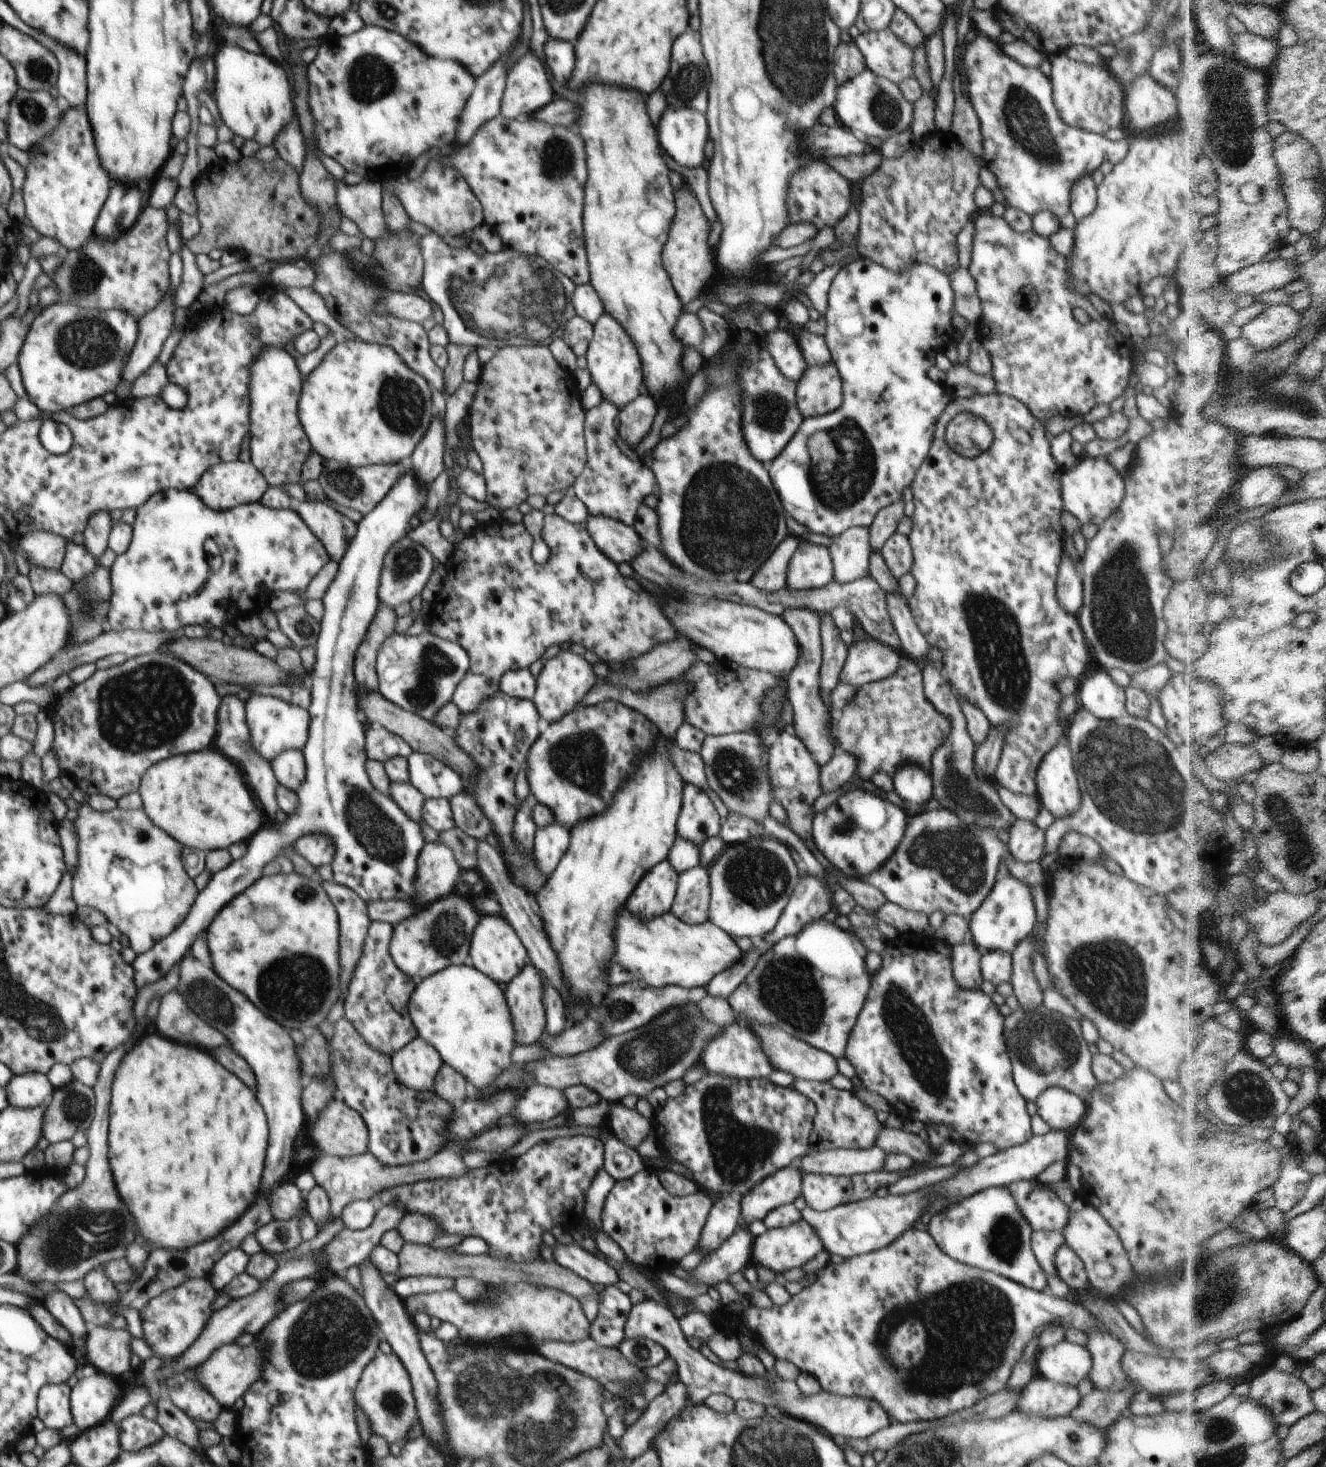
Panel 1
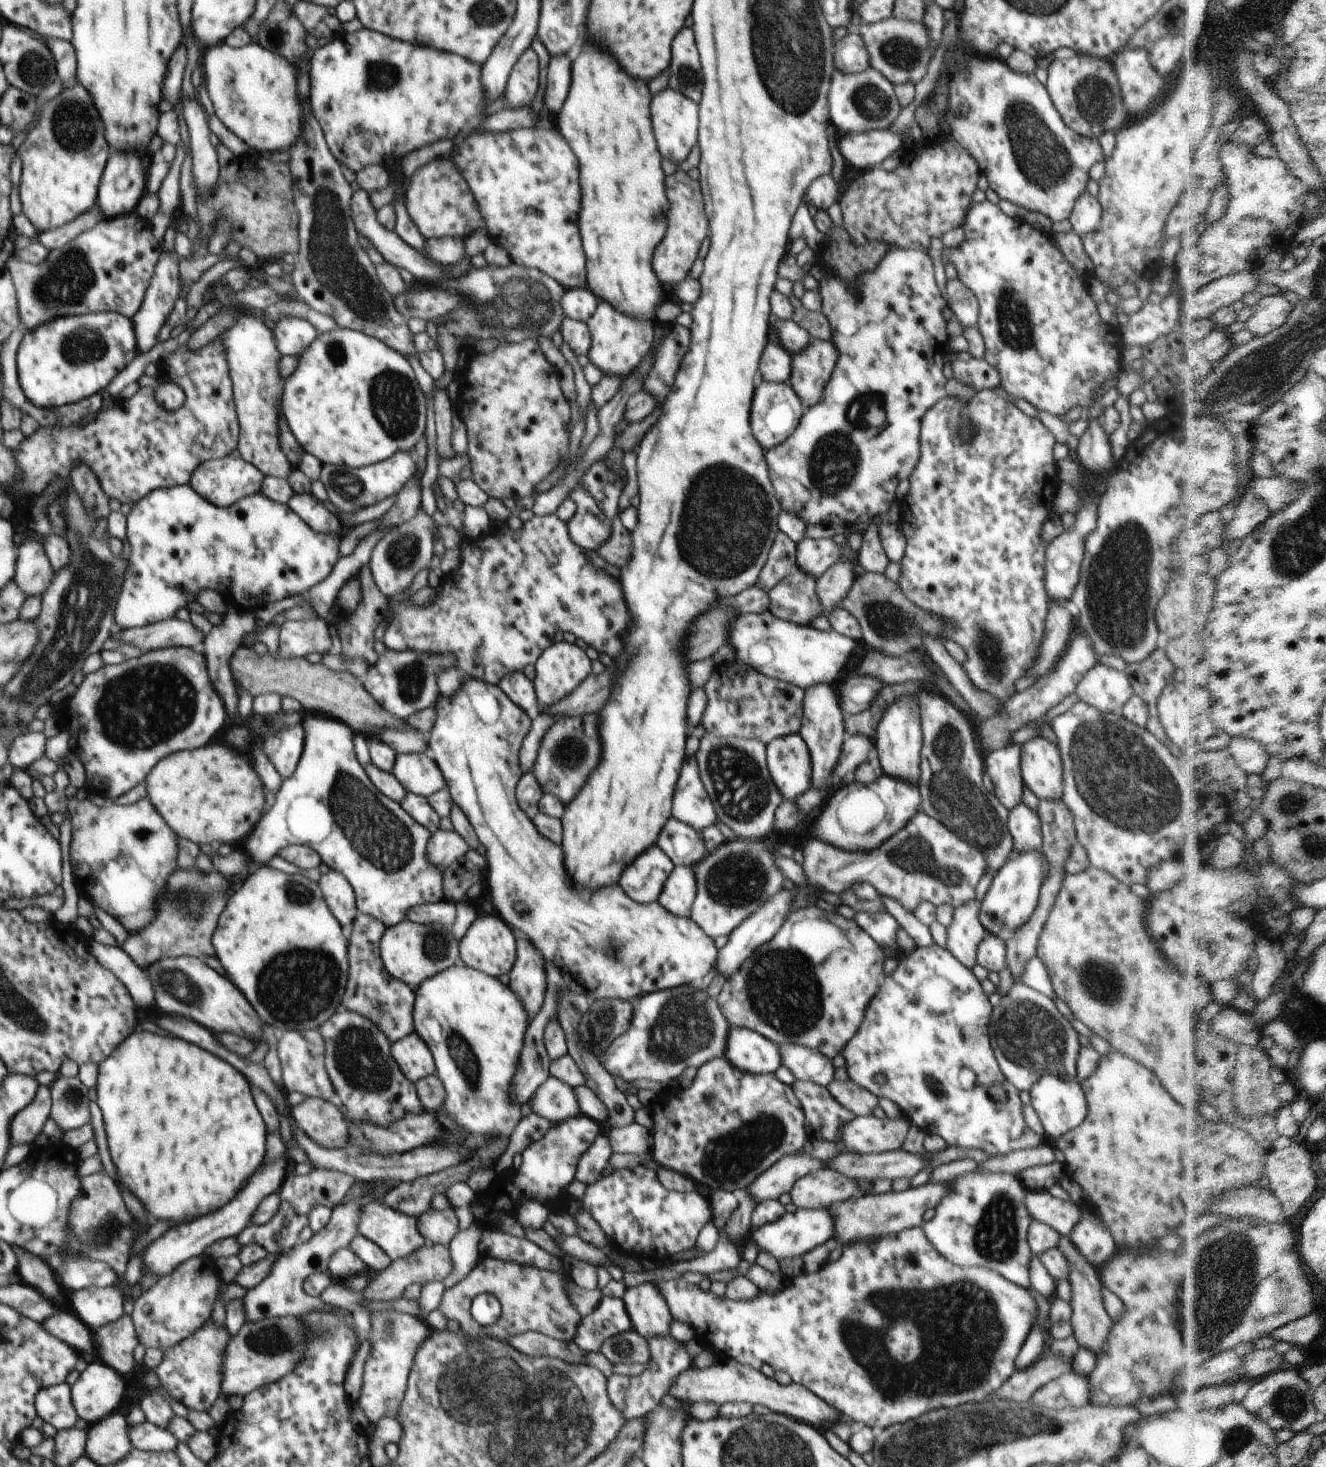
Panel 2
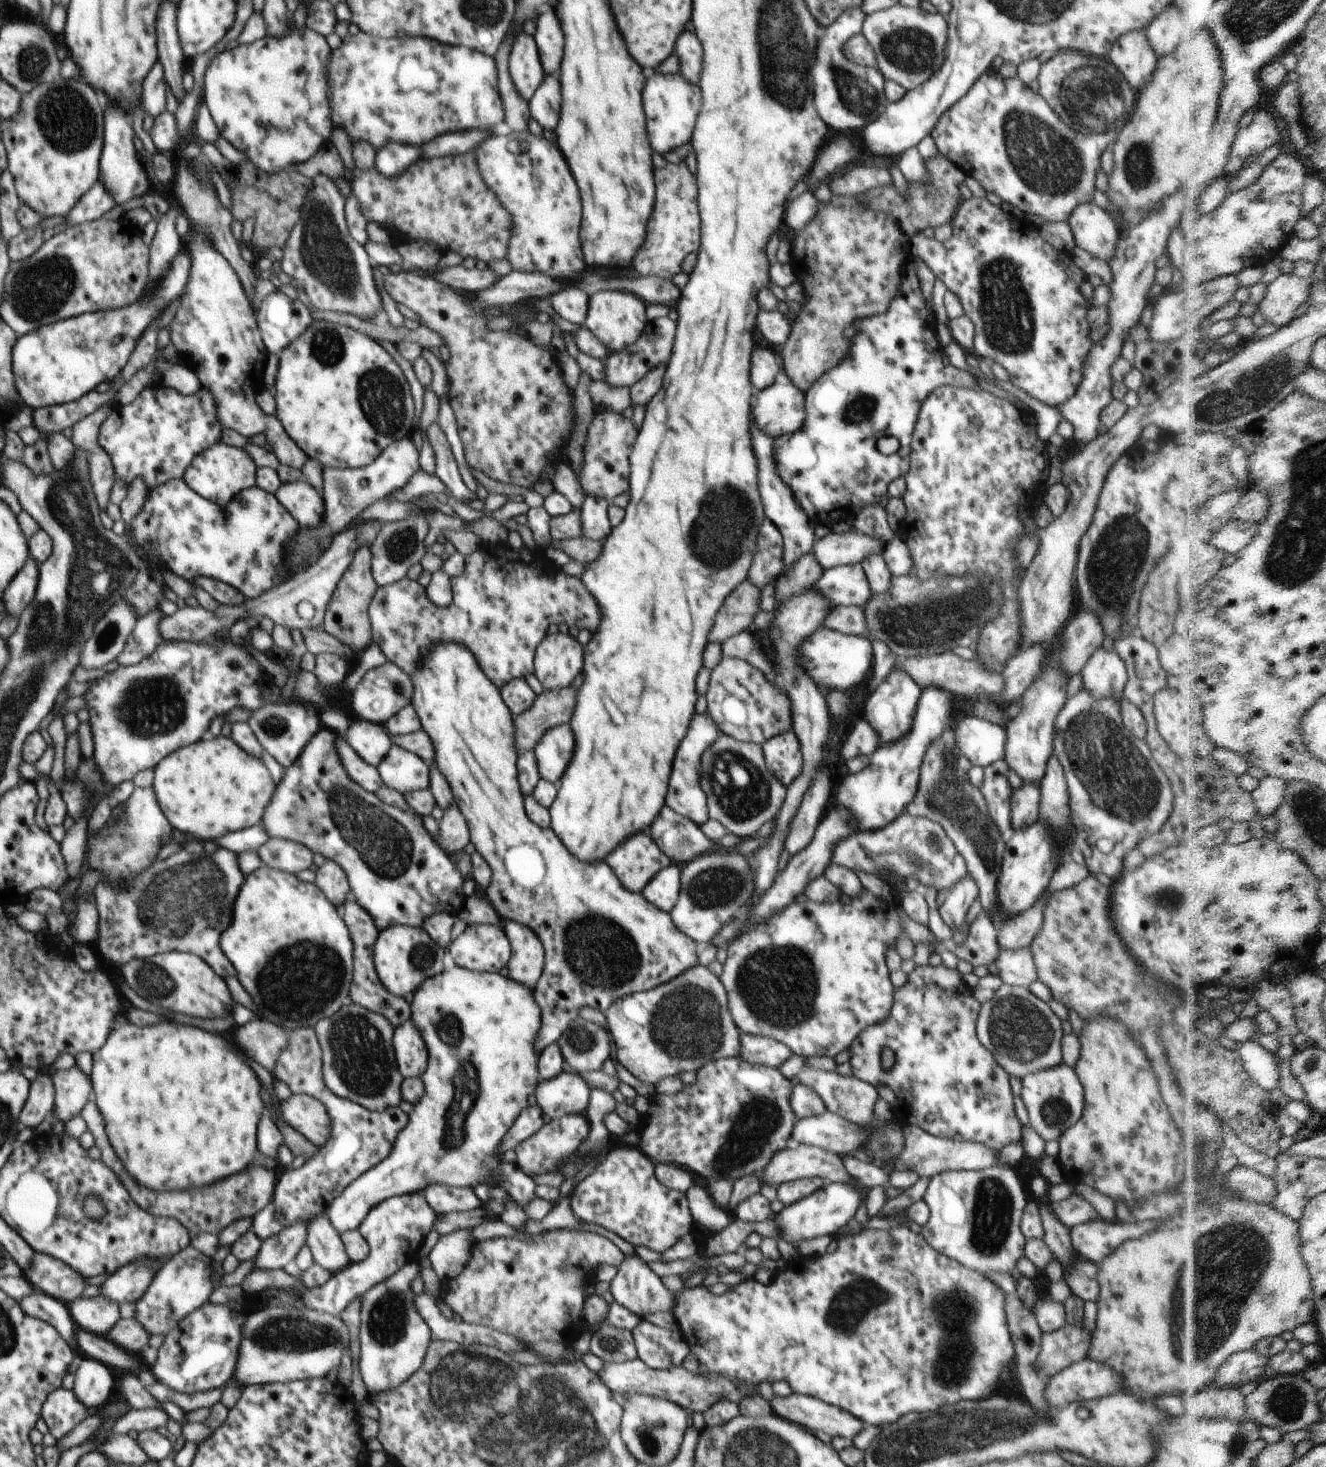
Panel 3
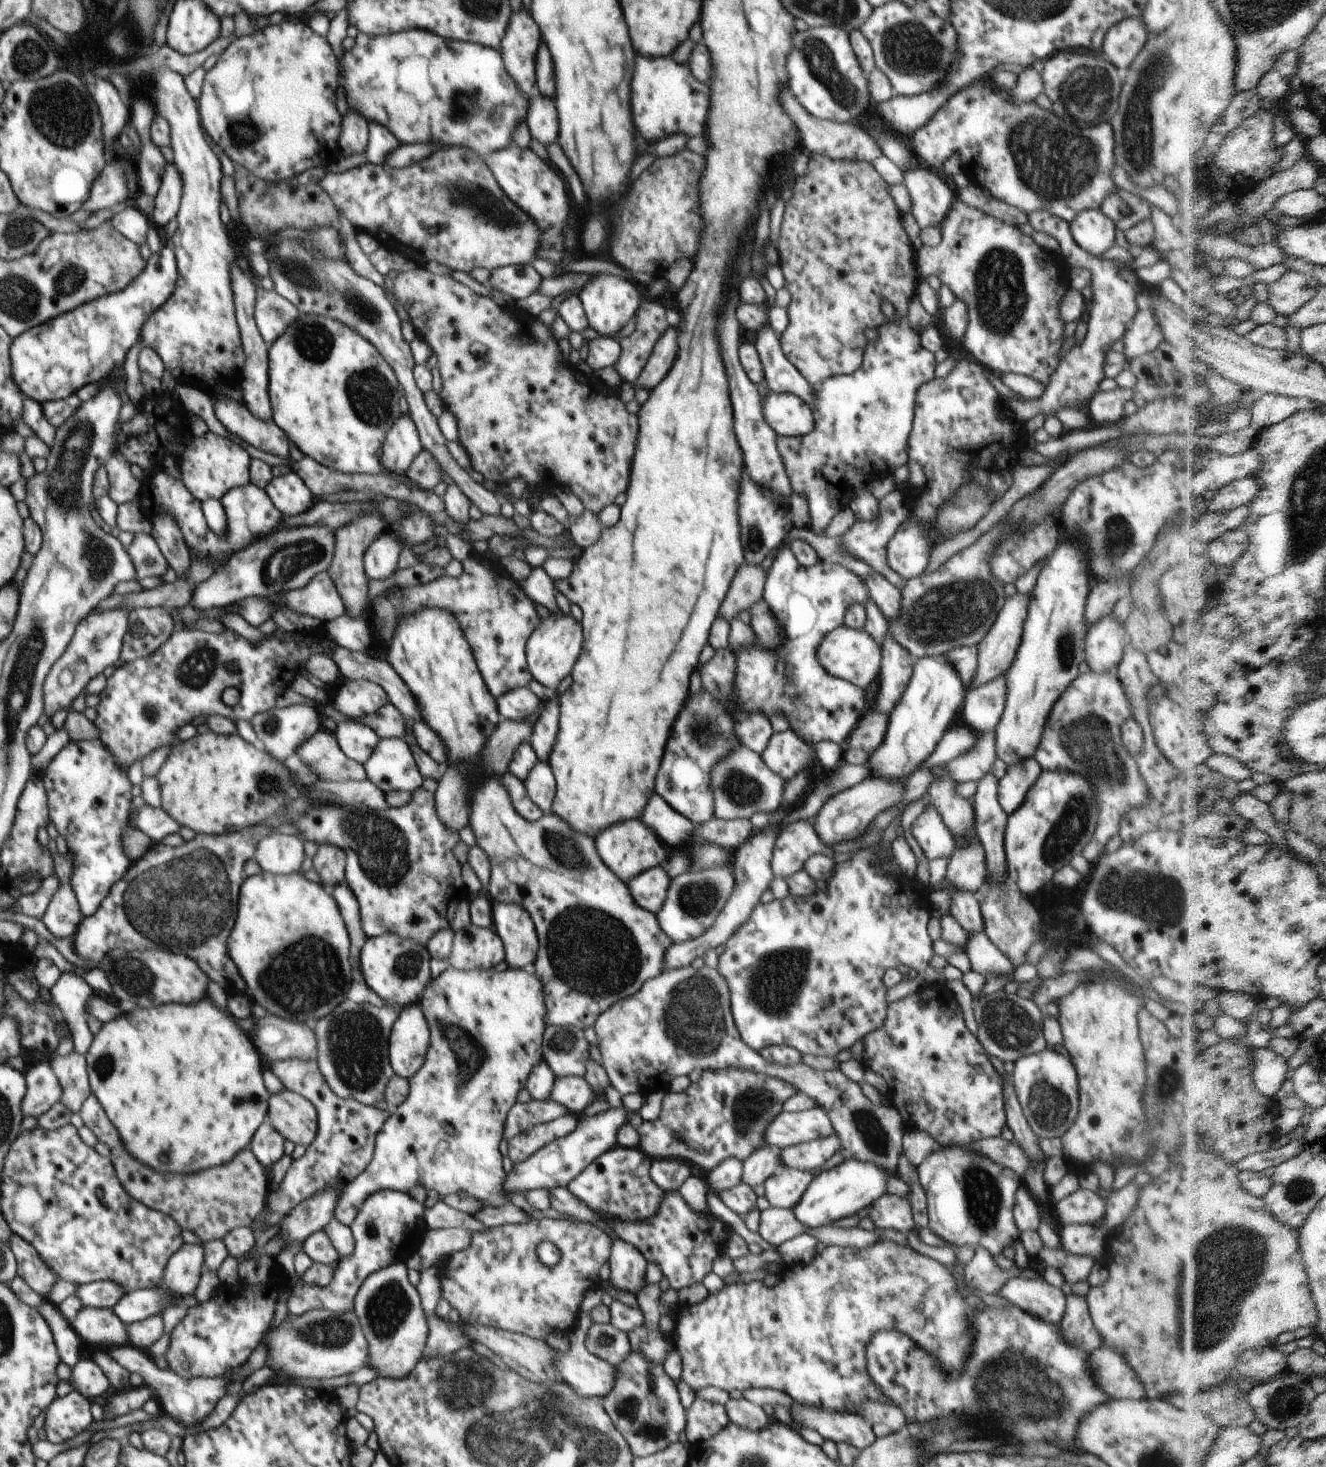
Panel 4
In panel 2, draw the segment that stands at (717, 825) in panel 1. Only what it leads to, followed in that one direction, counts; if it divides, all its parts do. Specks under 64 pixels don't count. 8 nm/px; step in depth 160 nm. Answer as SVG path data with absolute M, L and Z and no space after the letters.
M688 760L682 766L671 816L698 832L717 821L714 805L702 784L696 760Z

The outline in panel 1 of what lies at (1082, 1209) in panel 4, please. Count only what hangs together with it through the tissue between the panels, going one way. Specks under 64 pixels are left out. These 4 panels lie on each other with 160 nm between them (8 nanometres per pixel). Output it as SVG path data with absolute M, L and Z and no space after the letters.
M1022 1179L1005 1186L1033 1231L1061 1231L1069 1221L1069 1206L1064 1204L1054 1188L1033 1179Z

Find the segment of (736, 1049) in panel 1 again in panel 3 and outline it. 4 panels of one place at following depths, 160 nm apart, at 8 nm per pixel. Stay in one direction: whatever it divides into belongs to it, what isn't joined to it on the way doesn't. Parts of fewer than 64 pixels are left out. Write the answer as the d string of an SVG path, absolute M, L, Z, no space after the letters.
M740 1033L739 1056L753 1065L779 1069L792 1056L791 1048L777 1040L760 1035Z

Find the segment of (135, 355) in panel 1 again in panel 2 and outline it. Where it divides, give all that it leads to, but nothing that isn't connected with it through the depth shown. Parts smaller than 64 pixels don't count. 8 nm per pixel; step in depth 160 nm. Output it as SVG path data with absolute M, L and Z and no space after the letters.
M163 250L159 261L156 263L150 286L147 286L141 307L131 319L137 344L137 354L148 352L157 342L164 337L164 326L168 315L174 310L176 299L180 297L182 282L179 279L180 256L176 252L167 253Z

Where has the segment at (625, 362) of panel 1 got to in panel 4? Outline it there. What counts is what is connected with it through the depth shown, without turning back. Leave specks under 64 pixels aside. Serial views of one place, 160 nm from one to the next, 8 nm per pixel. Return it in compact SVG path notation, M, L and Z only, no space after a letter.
M603 273L590 276L588 284L578 294L588 317L589 327L602 337L612 337L637 314L641 305L640 294L635 284L624 278Z

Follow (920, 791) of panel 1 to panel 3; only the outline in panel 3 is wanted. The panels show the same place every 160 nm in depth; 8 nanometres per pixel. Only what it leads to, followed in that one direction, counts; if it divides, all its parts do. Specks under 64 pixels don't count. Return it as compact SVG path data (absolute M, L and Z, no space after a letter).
M894 668L883 682L880 683L880 686L877 686L877 689L870 695L866 706L864 706L864 716L876 731L876 734L878 734L880 746L890 745L908 736L912 729L922 691L905 671Z

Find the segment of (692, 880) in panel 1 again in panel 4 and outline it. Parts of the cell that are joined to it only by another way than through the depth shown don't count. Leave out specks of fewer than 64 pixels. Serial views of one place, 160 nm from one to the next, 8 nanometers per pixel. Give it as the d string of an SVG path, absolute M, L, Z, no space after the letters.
M664 866L646 870L627 882L637 905L654 914L662 908L670 885Z

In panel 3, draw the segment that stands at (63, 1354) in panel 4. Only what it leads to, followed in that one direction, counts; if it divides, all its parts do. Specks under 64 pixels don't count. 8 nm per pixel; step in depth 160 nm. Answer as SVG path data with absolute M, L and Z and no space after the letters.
M34 1288L28 1296L19 1300L19 1305L26 1314L54 1326L62 1338L73 1346L76 1324L67 1304Z

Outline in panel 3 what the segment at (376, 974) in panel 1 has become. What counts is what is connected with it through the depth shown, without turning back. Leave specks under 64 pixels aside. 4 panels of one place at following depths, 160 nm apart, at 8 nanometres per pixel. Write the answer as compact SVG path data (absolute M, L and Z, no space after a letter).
M352 893L348 894L348 898L338 910L348 927L349 935L353 942L353 979L349 992L350 1000L373 1013L382 1015L394 1029L399 1027L403 1022L410 1021L411 1003L409 998L392 994L384 984L382 984L375 969L373 946L380 931L377 929L372 917L355 901Z

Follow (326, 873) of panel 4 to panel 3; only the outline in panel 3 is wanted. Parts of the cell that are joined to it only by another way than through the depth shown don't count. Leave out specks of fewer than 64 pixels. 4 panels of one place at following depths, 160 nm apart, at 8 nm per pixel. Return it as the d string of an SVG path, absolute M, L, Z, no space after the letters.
M326 859L326 862L322 866L319 866L315 874L315 885L339 909L348 898L348 894L351 893L347 874L340 868L339 864L330 859Z

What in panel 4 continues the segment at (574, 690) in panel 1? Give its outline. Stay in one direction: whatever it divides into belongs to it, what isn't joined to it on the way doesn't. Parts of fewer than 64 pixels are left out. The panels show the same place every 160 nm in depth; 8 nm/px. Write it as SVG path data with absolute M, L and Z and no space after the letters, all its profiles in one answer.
M553 616L541 623L530 635L526 643L525 653L529 671L534 679L543 684L548 692L556 692L560 682L572 672L574 662L582 650L582 626L572 616Z

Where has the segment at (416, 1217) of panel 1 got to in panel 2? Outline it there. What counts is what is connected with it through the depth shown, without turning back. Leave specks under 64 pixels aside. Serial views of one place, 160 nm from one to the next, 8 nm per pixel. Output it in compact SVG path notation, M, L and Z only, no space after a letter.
M430 1207L417 1217L417 1227L426 1243L449 1246L458 1232L458 1218L453 1207L441 1211Z

